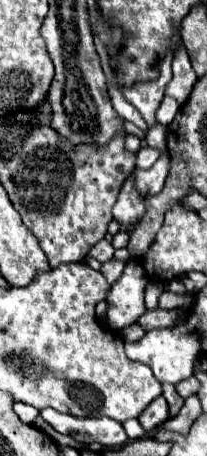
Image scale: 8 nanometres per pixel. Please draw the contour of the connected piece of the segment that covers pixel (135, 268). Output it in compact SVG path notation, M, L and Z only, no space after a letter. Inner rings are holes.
M129 261L123 275L111 285L107 295L107 321L115 329L123 329L145 313L143 289L147 275L139 261Z

